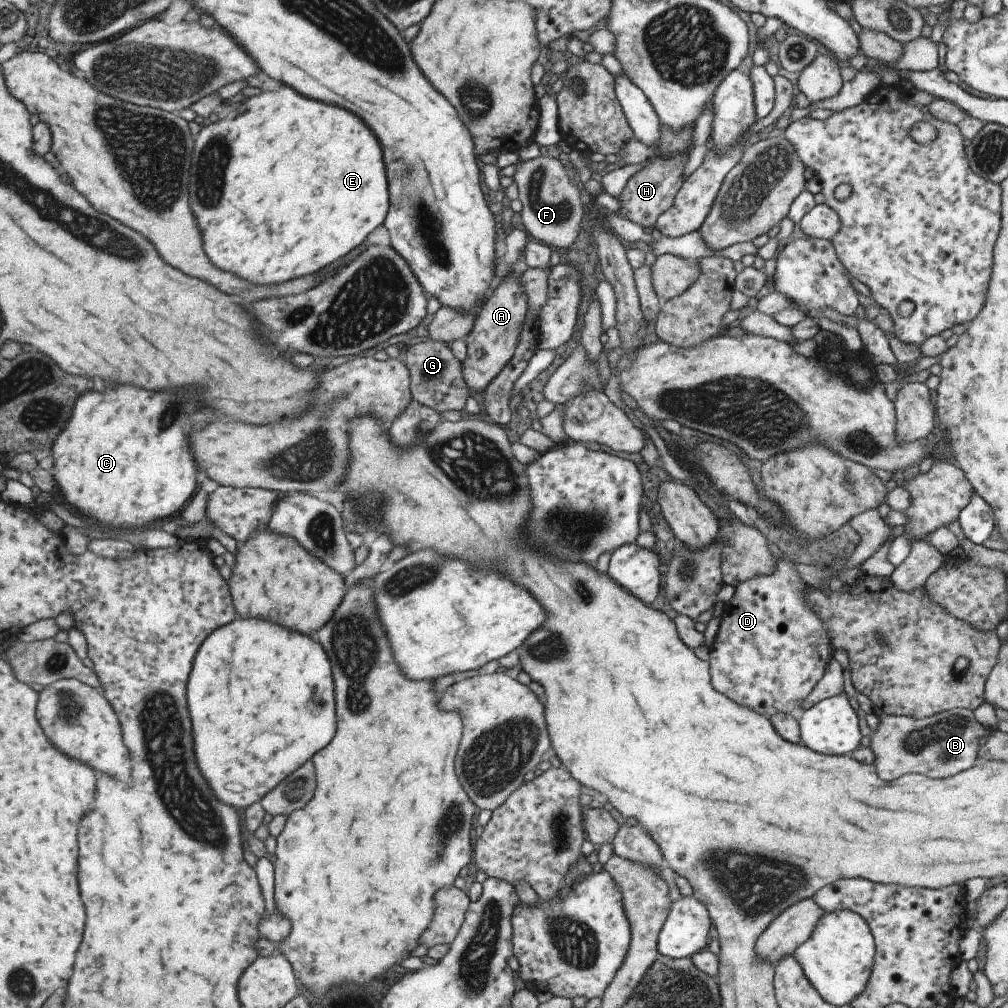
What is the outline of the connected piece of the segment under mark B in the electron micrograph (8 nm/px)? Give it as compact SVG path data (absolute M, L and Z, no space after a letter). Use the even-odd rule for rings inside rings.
M951 709L916 719L895 713L877 714L877 727L870 735L875 772L881 780L895 780L907 772L919 772L931 778L943 778L977 764L977 740L989 732L973 717L970 710Z

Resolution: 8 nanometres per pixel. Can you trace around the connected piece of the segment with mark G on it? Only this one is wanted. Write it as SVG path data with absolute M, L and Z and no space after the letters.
M428 338L426 342L410 345L403 352L402 362L410 376L409 388L413 399L432 408L440 415L447 410L457 410L457 412L462 410L469 395L462 377L462 364L453 357L445 343Z

